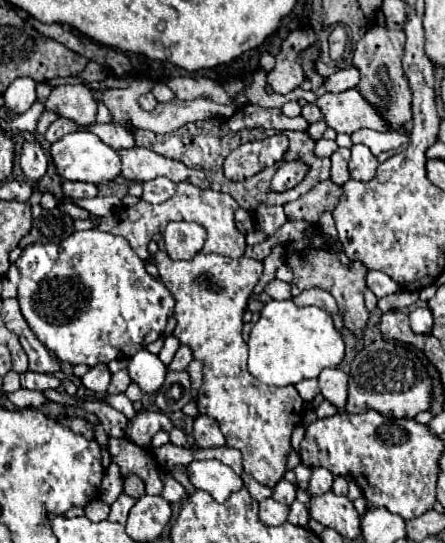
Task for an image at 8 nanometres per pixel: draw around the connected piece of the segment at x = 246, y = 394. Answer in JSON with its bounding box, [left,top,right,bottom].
[154,251,306,487]

